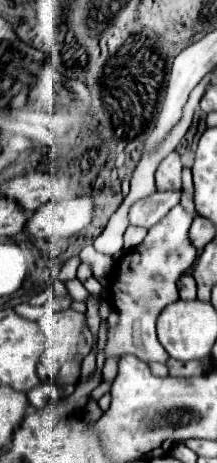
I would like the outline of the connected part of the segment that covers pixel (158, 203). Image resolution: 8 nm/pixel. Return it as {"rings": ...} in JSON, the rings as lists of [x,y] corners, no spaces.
{"rings":[[[155,192],[147,198],[137,200],[129,210],[129,224],[149,230],[163,216],[167,216],[167,212],[175,204],[179,204],[179,198],[181,198],[181,192]]]}

